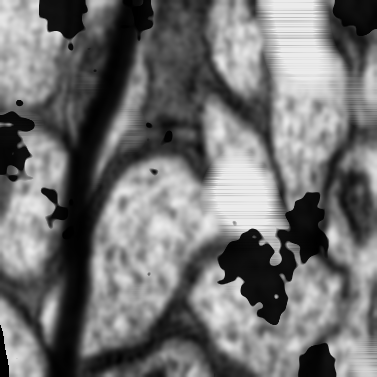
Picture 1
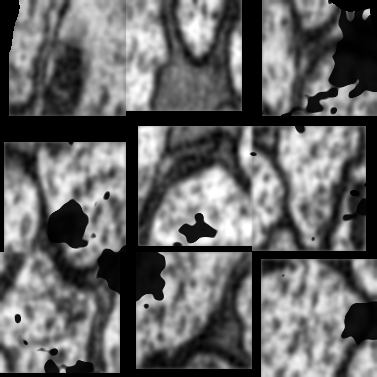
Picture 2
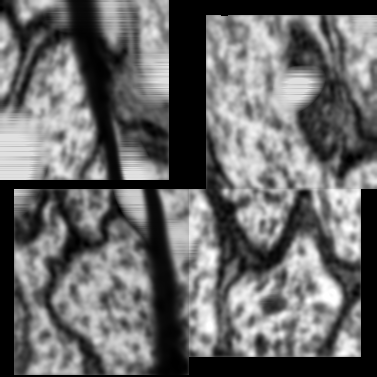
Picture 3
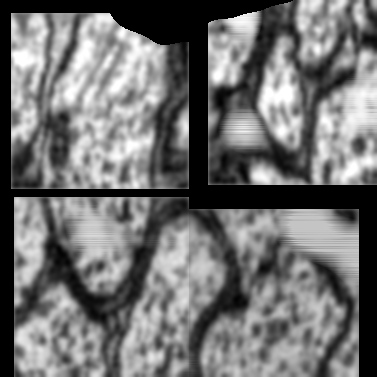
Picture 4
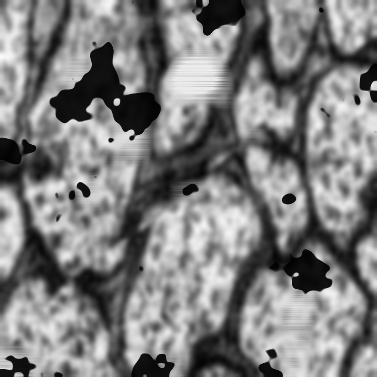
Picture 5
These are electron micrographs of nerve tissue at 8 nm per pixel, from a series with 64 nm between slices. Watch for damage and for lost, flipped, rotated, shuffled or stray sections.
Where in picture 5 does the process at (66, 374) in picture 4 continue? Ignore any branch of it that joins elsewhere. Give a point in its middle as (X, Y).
(66, 342)

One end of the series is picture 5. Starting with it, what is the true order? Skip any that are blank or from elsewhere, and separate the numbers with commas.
5, 4, 2, 3, 1

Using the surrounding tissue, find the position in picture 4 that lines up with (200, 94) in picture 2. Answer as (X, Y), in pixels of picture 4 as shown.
(224, 118)

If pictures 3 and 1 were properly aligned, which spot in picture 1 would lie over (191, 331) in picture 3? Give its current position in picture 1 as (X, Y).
(95, 337)

